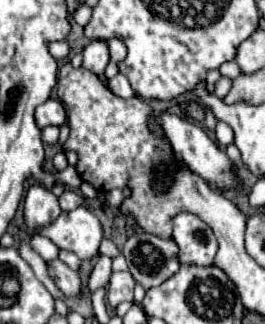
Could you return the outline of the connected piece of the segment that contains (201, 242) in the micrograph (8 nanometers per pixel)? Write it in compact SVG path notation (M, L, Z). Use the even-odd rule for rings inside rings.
M179 213L173 219L173 239L179 245L179 261L187 265L211 265L217 253L217 239L209 225L197 215Z

